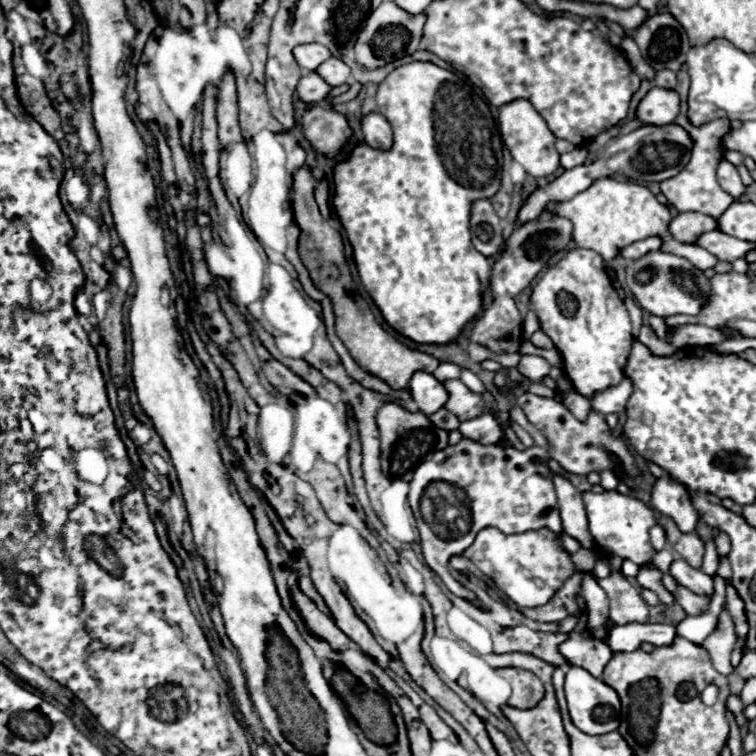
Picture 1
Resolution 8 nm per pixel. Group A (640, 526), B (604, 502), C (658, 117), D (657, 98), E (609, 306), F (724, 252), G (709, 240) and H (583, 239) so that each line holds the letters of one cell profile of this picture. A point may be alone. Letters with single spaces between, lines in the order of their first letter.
A B
C D
E
F G
H

